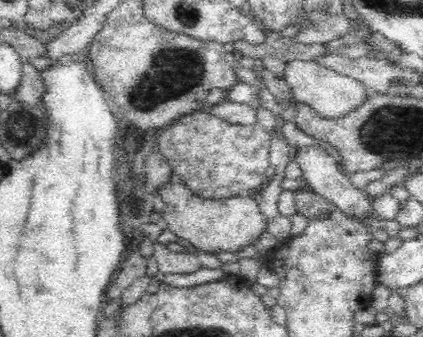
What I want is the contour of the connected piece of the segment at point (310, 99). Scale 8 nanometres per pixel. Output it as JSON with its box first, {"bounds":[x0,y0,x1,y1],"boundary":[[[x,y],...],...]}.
{"bounds":[283,60,369,119],"boundary":[[[292,60],[285,68],[283,78],[291,88],[295,103],[309,105],[319,116],[328,119],[342,118],[362,106],[369,90],[354,77],[340,74],[314,61]]]}

